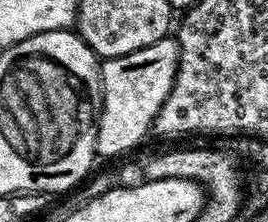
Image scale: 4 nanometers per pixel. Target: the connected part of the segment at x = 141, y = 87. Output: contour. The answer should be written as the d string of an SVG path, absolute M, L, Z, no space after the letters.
M167 37L148 45L144 49L136 49L136 53L128 53L124 57L102 59L102 106L98 114L98 155L101 158L114 159L125 151L130 151L142 138L151 134L154 118L160 113L178 72L178 41Z

